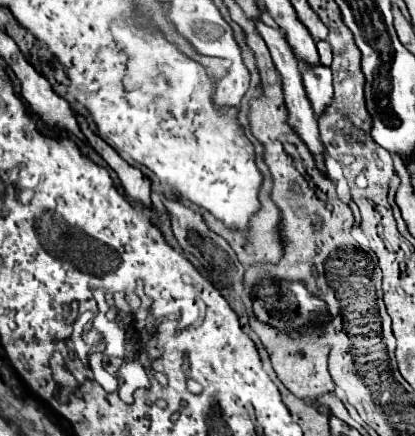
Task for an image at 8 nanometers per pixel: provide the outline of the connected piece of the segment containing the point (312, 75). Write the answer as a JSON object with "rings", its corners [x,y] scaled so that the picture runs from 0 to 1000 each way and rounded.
{"rings":[[[725,144],[725,167],[730,167],[730,195],[735,195],[740,222],[754,241],[754,255],[759,255],[759,264],[773,264],[778,250],[802,227],[798,158],[773,144],[764,144],[764,154],[735,154],[735,144]]]}

